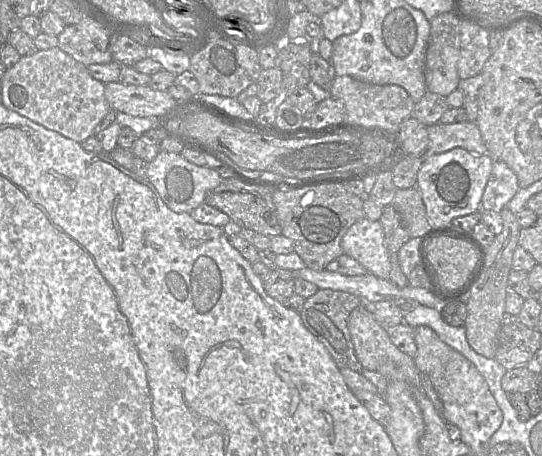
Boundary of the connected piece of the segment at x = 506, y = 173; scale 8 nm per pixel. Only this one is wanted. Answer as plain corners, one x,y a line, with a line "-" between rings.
494,160
482,195
481,210
501,212
519,189
514,171
505,162

